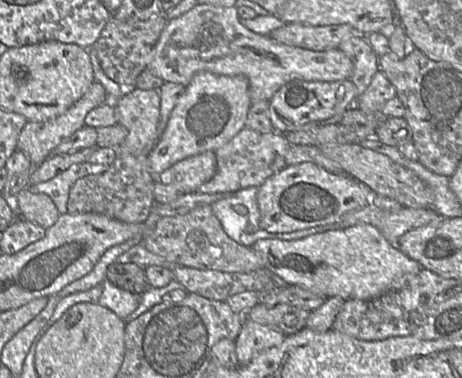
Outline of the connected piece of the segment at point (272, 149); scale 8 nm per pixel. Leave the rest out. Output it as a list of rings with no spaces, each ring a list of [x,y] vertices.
[[[245,127],[214,151],[216,172],[208,182],[197,189],[197,192],[230,194],[252,186],[259,188],[269,177],[289,167],[286,166],[285,155],[290,147],[285,135],[281,133],[265,134]]]

